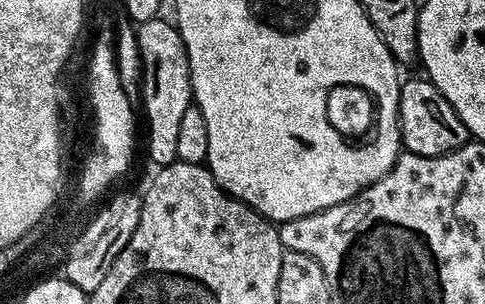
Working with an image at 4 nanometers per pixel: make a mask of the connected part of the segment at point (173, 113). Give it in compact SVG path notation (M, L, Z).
M155 18L137 25L138 56L142 59L142 108L146 111L146 152L154 166L178 159L176 142L184 110L192 106L190 63L177 27L169 19Z

